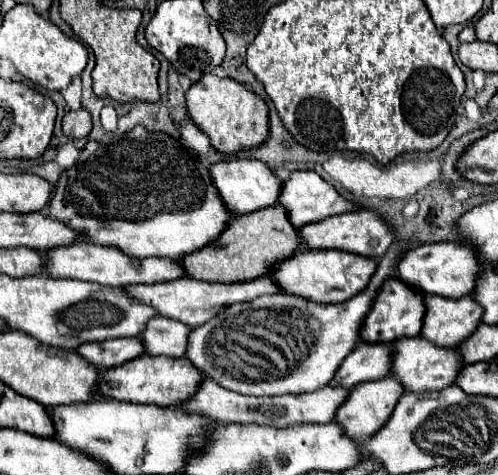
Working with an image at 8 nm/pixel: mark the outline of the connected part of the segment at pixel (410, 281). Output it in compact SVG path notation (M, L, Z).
M434 242L406 250L404 256L398 258L396 270L400 282L416 292L436 294L444 298L462 298L468 294L468 290L472 290L472 278L476 278L476 274L482 270L482 264L478 262L472 246L460 242Z

